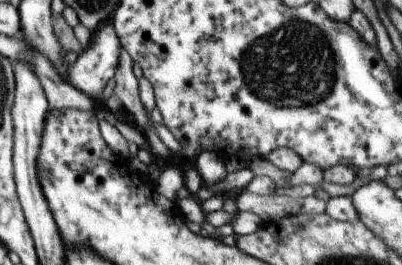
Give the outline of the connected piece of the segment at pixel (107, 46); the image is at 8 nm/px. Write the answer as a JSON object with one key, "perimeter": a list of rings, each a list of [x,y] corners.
{"perimeter":[[[106,23],[91,35],[88,48],[83,48],[76,61],[68,67],[65,79],[95,101],[102,102],[108,81],[115,77],[120,61],[120,38],[111,23]]]}

